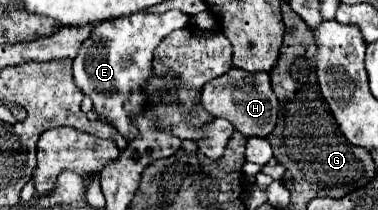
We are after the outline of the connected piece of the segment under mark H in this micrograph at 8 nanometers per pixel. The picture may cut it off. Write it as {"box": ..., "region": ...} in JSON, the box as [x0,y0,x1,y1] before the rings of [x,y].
{"box":[202,68,278,138],"region":[[[230,68],[230,72],[226,72],[224,76],[210,80],[202,88],[202,106],[210,110],[212,116],[230,120],[234,128],[242,132],[244,136],[266,138],[274,130],[278,120],[278,98],[272,92],[270,76],[268,74],[250,76],[248,72],[242,72],[240,68]]]}

